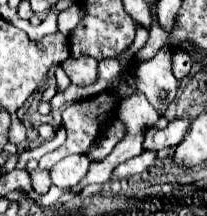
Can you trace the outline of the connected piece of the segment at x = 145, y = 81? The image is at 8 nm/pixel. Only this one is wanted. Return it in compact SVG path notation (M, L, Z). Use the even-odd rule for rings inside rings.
M163 46L151 60L141 62L135 72L133 78L137 82L137 88L149 98L149 102L159 108L161 112L165 112L167 104L175 98L177 92L177 78L173 76L173 66L171 66L171 46ZM161 92L167 92L167 102L159 104L159 96Z

